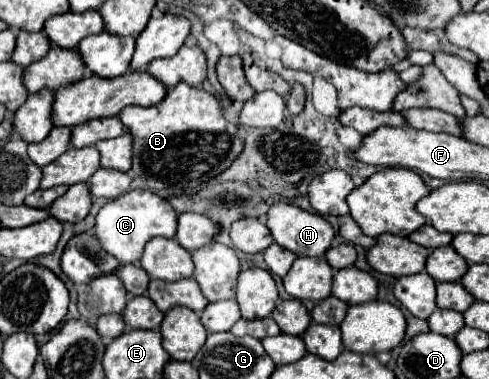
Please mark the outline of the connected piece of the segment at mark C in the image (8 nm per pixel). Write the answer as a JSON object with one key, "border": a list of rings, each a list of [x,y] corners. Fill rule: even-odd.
{"border":[[[134,189],[134,191],[120,195],[118,199],[106,203],[100,209],[100,213],[96,217],[96,237],[100,239],[102,247],[110,255],[114,255],[120,263],[132,263],[142,257],[144,245],[152,237],[166,237],[166,239],[174,237],[176,219],[178,219],[178,213],[166,199],[154,195],[152,191],[146,191],[146,189]]]}

